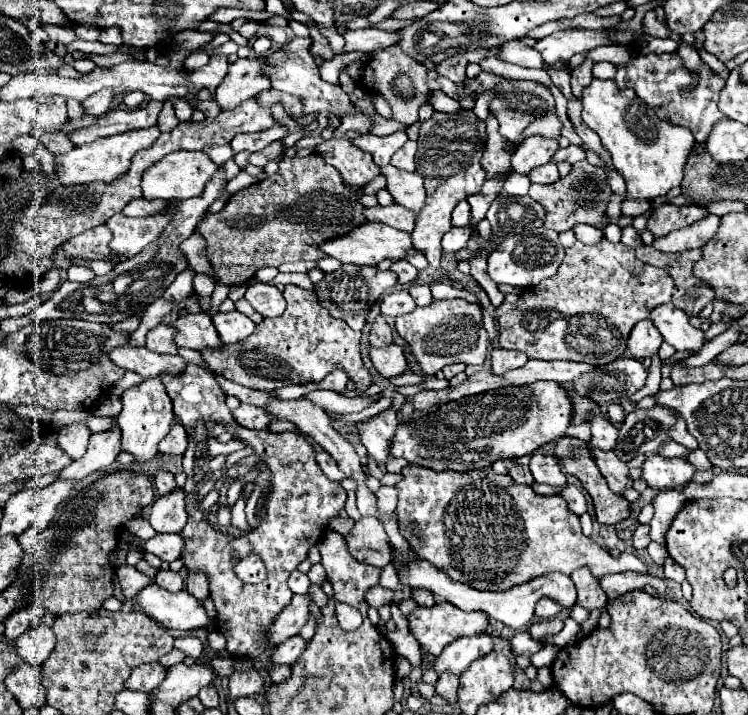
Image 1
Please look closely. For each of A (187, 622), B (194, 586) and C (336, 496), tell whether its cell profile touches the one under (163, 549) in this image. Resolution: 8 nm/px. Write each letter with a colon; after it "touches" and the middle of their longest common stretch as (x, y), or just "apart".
A: apart
B: apart
C: touches (184, 544)

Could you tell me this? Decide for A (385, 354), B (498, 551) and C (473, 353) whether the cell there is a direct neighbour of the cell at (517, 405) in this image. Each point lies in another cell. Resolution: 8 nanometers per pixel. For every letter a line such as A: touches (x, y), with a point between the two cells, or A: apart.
A: apart
B: touches (449, 469)
C: apart

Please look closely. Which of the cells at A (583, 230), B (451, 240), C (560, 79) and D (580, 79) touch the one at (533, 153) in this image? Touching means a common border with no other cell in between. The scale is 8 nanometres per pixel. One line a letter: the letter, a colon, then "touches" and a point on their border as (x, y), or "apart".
A: apart
B: apart
C: apart
D: apart

